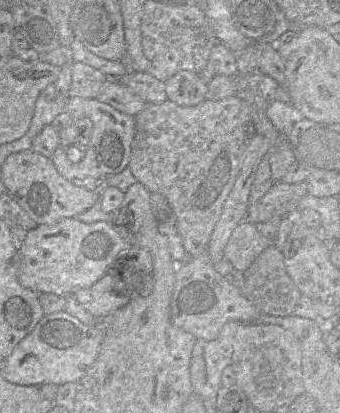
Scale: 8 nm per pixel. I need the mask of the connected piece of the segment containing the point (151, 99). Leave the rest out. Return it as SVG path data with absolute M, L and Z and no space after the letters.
M129 71L118 80L145 102L160 104L167 100L166 84L145 71Z

